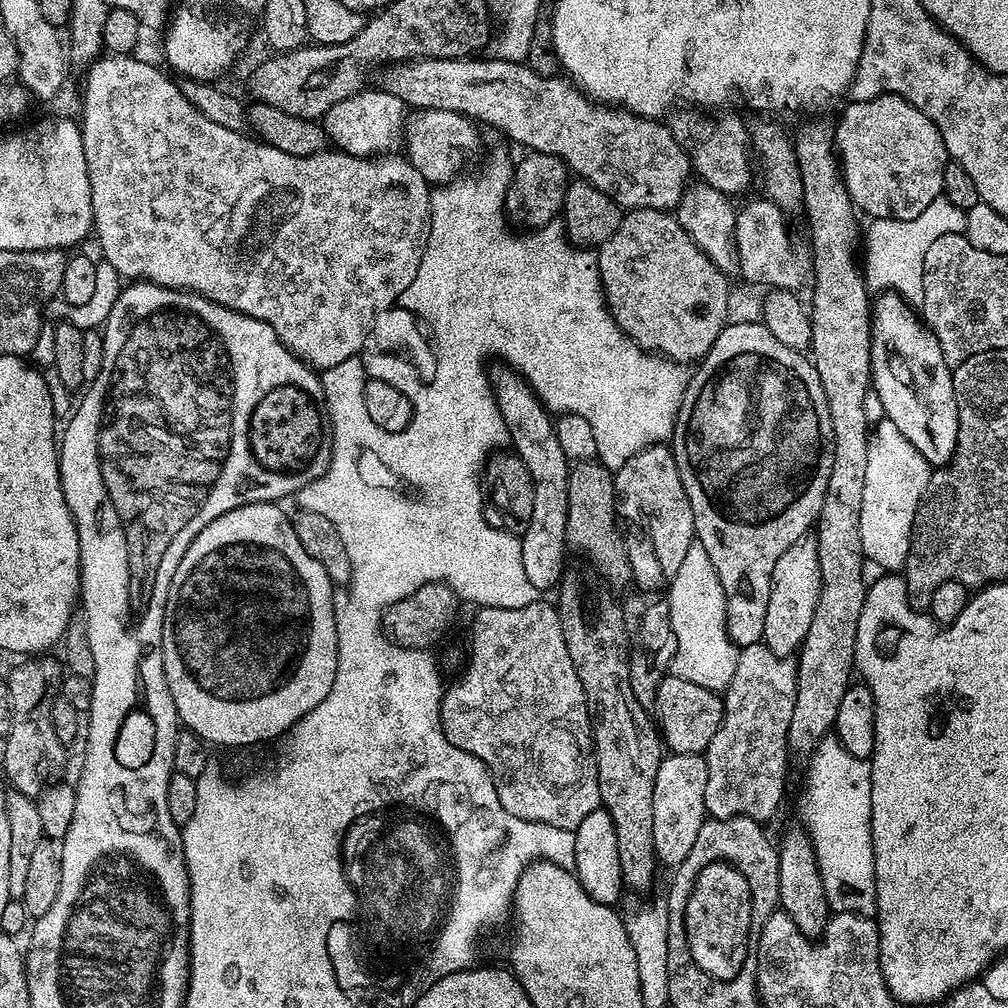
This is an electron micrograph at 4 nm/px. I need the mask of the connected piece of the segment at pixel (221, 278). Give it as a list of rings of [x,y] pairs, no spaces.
[[[132,54],[101,55],[99,60],[88,65],[88,77],[82,85],[83,104],[78,123],[90,174],[94,240],[96,236],[102,260],[110,263],[125,281],[161,284],[167,288],[179,288],[181,292],[196,292],[230,310],[266,322],[274,334],[278,334],[281,342],[311,368],[323,370],[338,366],[338,362],[346,362],[346,358],[357,355],[365,347],[363,334],[373,313],[398,300],[402,290],[414,282],[418,266],[422,266],[422,254],[428,245],[432,225],[432,197],[426,178],[422,178],[412,163],[400,154],[381,154],[369,158],[352,156],[339,150],[325,150],[309,156],[295,156],[251,135],[228,130],[195,108],[184,97],[181,85],[163,67],[155,68],[136,58]]]

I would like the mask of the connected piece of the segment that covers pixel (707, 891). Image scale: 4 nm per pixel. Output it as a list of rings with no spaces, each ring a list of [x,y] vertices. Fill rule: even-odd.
[[[724,861],[711,863],[710,866],[704,867],[700,873],[704,875],[704,900],[688,900],[684,915],[684,929],[688,944],[695,955],[704,956],[706,974],[710,974],[717,982],[723,984],[736,979],[750,952],[749,924],[752,921],[752,895],[745,876],[732,864],[727,864]]]

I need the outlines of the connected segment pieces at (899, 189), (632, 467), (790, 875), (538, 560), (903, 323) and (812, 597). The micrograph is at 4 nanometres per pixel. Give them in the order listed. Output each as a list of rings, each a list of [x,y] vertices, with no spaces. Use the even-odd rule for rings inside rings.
[[[883,95],[873,100],[852,100],[844,108],[844,113],[840,116],[840,121],[835,121],[836,129],[836,154],[840,157],[840,172],[844,175],[844,185],[850,194],[853,204],[861,213],[864,212],[868,218],[877,220],[905,220],[906,218],[918,218],[918,214],[922,214],[922,210],[926,210],[926,206],[930,206],[930,202],[934,202],[943,193],[942,174],[944,167],[950,163],[950,157],[946,146],[942,142],[942,134],[938,130],[938,126],[934,126],[934,122],[929,118],[927,112],[918,110],[910,102],[906,102],[901,96]]]
[[[667,443],[651,444],[646,450],[634,454],[626,466],[615,469],[616,495],[621,501],[632,504],[632,508],[644,519],[644,532],[648,535],[648,544],[652,547],[652,556],[656,559],[656,568],[664,575],[671,578],[678,570],[678,566],[686,558],[686,550],[696,540],[694,530],[694,510],[690,510],[690,498],[686,498],[686,490],[679,478],[678,466],[674,462],[674,454]]]
[[[807,831],[788,832],[784,841],[779,841],[778,851],[778,890],[780,891],[779,907],[798,926],[798,930],[809,938],[818,938],[826,930],[830,909],[826,890],[822,886],[822,876],[818,870],[818,862],[814,854],[812,840]]]
[[[507,366],[501,367],[501,369],[497,376],[493,375],[491,377],[490,383],[496,397],[496,404],[500,408],[500,413],[504,419],[504,425],[508,427],[507,439],[516,455],[522,458],[526,470],[530,470],[530,478],[534,486],[534,514],[530,514],[530,526],[526,526],[526,530],[520,536],[522,566],[526,566],[526,578],[530,578],[534,587],[541,590],[555,589],[566,571],[564,552],[566,553],[568,538],[566,534],[566,514],[568,513],[568,469],[570,462],[566,458],[566,454],[562,454],[562,445],[558,442],[553,417],[548,409],[540,403],[528,381],[519,372],[514,372]]]
[[[888,290],[884,296],[875,297],[871,305],[872,314],[872,378],[871,391],[876,392],[884,407],[884,415],[906,438],[910,438],[910,446],[926,458],[926,462],[933,468],[944,467],[952,461],[952,455],[958,442],[958,406],[954,398],[954,382],[952,381],[952,368],[946,362],[942,354],[942,346],[938,346],[938,340],[934,333],[924,323],[919,315],[916,316],[907,300],[895,292]]]
[[[809,534],[798,538],[774,562],[772,571],[772,589],[770,602],[766,606],[766,622],[762,643],[774,654],[795,657],[800,651],[800,644],[810,630],[810,621],[814,618],[814,606],[818,606],[818,594],[822,586],[822,570],[818,570],[818,546],[815,535]]]

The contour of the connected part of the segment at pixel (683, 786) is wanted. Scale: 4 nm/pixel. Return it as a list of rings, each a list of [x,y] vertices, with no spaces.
[[[668,754],[661,759],[658,766],[658,778],[654,778],[654,850],[656,851],[659,863],[661,865],[669,864],[672,870],[679,868],[682,862],[686,862],[686,854],[690,854],[690,849],[694,847],[695,840],[698,839],[698,830],[702,830],[704,821],[708,816],[706,810],[706,782],[708,781],[708,767],[704,761],[703,755],[694,754]]]

